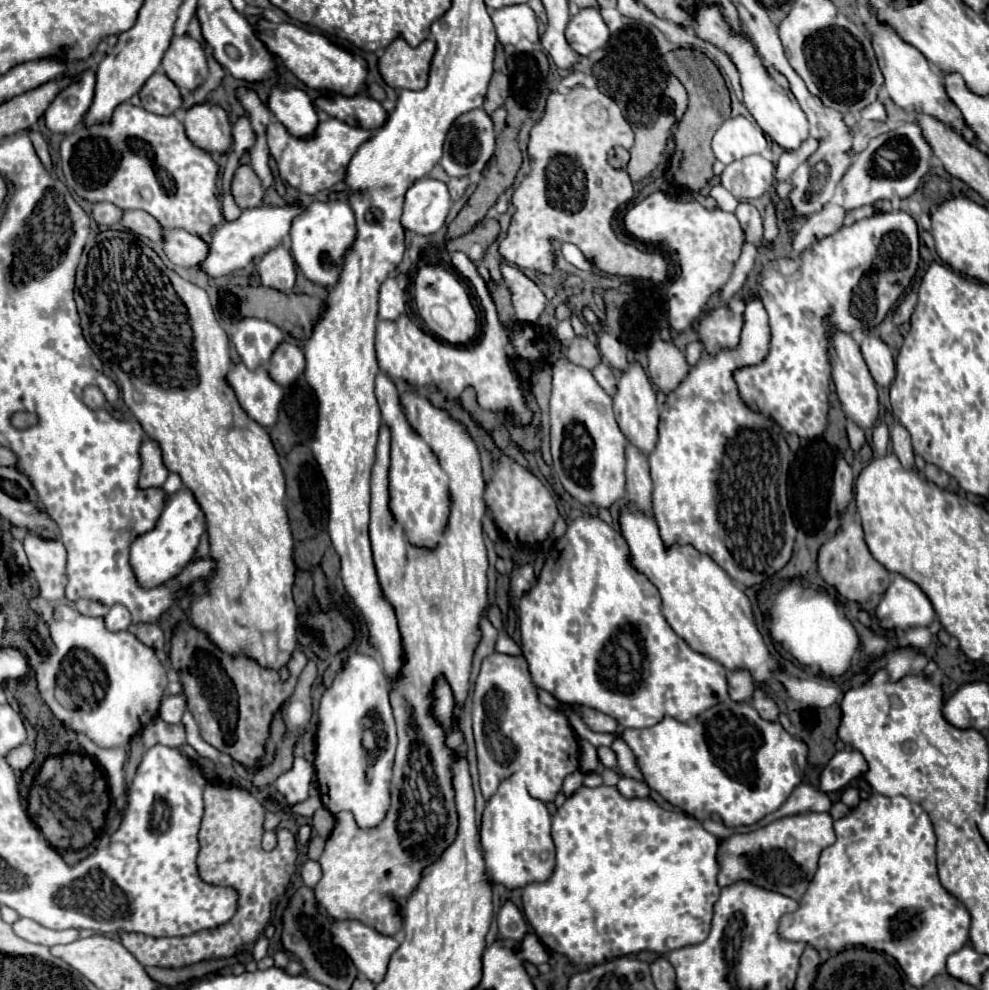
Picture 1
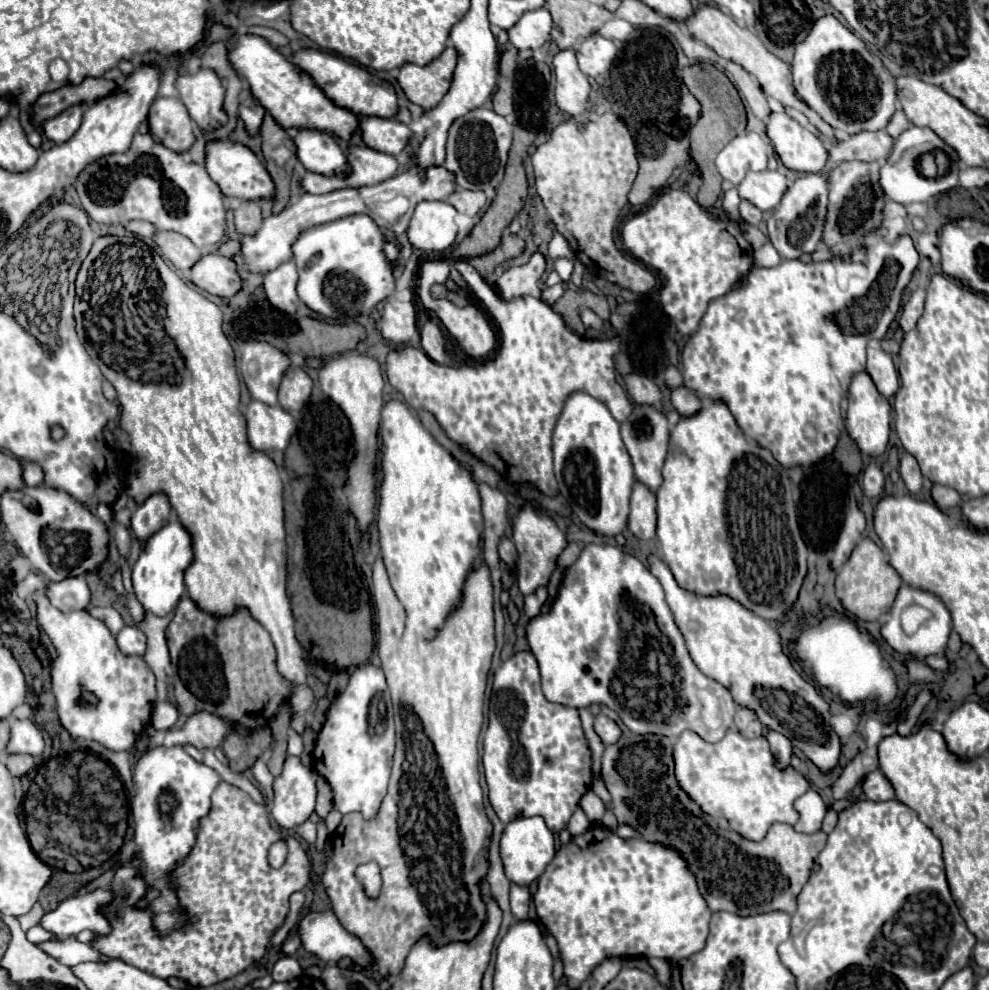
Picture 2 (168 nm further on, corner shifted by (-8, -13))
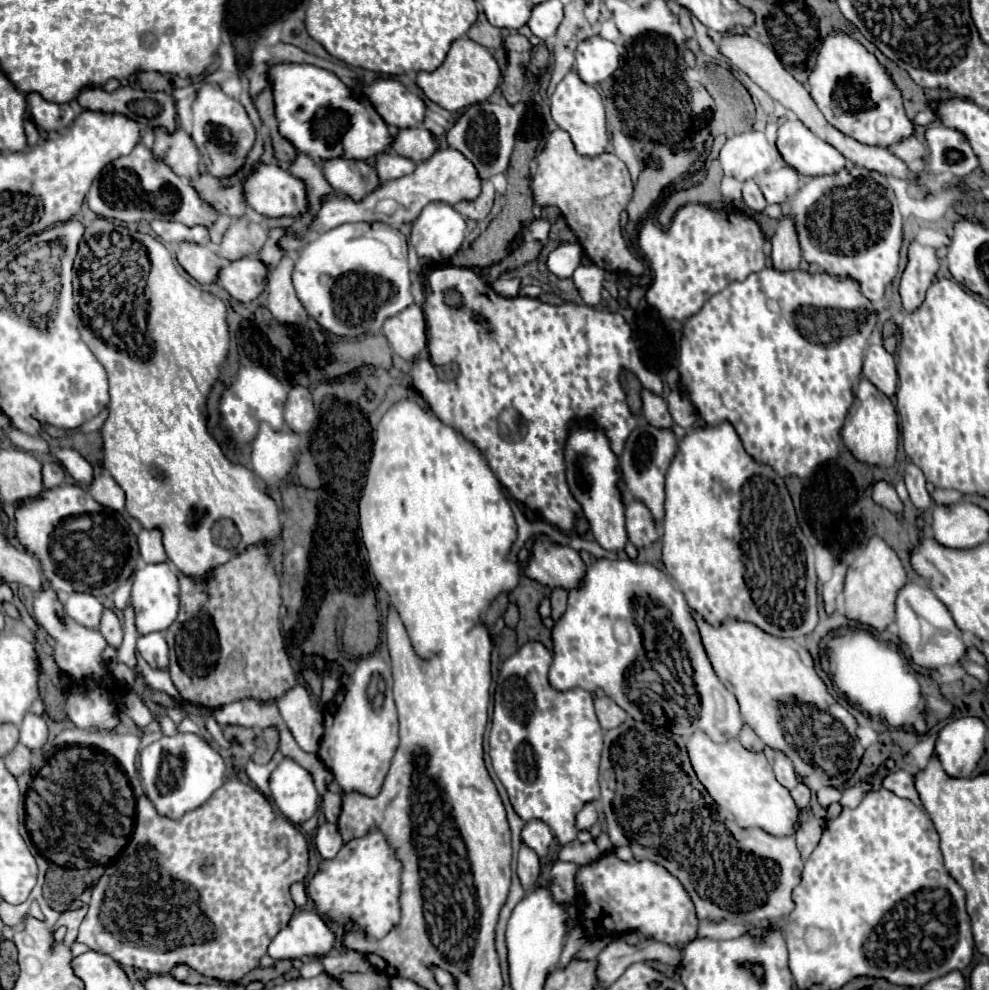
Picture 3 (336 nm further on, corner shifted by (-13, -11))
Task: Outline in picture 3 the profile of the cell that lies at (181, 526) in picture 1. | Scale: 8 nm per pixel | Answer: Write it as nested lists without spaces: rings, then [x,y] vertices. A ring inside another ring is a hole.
[[[160,562],[160,564],[146,564],[142,566],[132,584],[132,606],[136,610],[136,628],[140,634],[148,632],[164,632],[178,614],[178,574],[174,572],[170,562]]]

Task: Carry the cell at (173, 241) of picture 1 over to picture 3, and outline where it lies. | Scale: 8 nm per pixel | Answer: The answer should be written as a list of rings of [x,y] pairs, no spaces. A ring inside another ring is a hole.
[[[252,256],[240,258],[220,268],[218,282],[232,298],[240,302],[250,302],[260,296],[266,286],[266,266]]]

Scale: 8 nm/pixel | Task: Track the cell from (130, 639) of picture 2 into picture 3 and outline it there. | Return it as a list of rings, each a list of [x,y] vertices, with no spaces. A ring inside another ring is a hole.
[[[152,632],[152,634],[142,634],[138,638],[138,652],[142,658],[156,668],[166,668],[168,666],[168,646],[164,640],[162,632]]]

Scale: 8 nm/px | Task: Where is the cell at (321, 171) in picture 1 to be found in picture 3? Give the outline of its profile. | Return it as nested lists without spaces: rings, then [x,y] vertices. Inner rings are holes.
[[[382,152],[376,156],[376,172],[382,182],[394,180],[400,176],[410,174],[416,168],[416,164],[410,158],[404,158],[394,152]]]

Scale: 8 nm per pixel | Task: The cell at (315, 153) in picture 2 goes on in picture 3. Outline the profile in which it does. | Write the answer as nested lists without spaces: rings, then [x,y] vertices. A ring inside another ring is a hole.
[[[330,158],[320,162],[322,172],[328,184],[336,192],[344,192],[356,200],[374,190],[380,180],[372,164],[364,160],[346,160],[346,158]]]

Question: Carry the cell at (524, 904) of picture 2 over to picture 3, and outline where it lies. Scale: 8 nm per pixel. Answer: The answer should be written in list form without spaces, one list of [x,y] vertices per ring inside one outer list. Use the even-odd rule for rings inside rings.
[[[522,844],[520,854],[518,854],[518,868],[516,868],[516,872],[518,872],[520,884],[522,884],[522,888],[526,892],[536,888],[538,874],[540,874],[540,862],[538,862],[538,856],[534,854],[534,850],[530,850],[524,844]]]

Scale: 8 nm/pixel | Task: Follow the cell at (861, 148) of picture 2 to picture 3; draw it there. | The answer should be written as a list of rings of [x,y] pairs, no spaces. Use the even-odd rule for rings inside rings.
[[[908,136],[908,138],[902,138],[900,142],[894,142],[892,146],[888,146],[888,150],[892,154],[896,154],[896,158],[906,162],[912,170],[918,170],[920,162],[924,158],[924,146],[914,136]]]

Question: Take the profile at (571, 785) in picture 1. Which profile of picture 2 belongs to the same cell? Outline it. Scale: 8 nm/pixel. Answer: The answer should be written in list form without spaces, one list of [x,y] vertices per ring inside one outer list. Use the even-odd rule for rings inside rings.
[[[577,808],[577,812],[573,814],[573,818],[569,820],[569,832],[571,832],[571,836],[579,836],[579,834],[583,834],[587,828],[591,826],[591,822],[587,820],[587,816],[583,814],[583,810],[581,808]]]

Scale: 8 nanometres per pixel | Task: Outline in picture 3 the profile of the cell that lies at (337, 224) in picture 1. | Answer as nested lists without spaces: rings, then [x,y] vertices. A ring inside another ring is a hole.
[[[350,222],[338,228],[332,228],[318,238],[304,244],[294,268],[294,288],[296,296],[306,308],[306,312],[328,332],[344,338],[356,338],[364,334],[380,332],[386,318],[398,314],[406,306],[410,306],[410,268],[408,268],[408,252],[406,238],[400,230],[382,224],[382,222]]]

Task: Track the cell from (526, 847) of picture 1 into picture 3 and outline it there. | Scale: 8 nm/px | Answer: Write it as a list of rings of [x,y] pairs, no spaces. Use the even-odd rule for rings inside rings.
[[[530,820],[522,828],[522,842],[528,848],[532,848],[538,854],[538,858],[546,858],[550,854],[550,846],[554,842],[554,836],[552,836],[550,828],[544,822]]]

